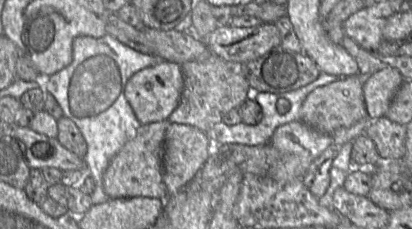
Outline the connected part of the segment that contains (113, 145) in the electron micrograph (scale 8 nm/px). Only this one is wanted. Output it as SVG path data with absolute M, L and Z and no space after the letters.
M108 34L101 38L76 37L72 47L73 61L66 68L49 76L45 89L57 100L64 117L77 125L87 142L84 181L87 176L93 178L95 190L89 196L92 204L101 204L110 199L103 189L105 170L141 125L125 97L126 83L136 72L155 65L159 59L138 52Z

